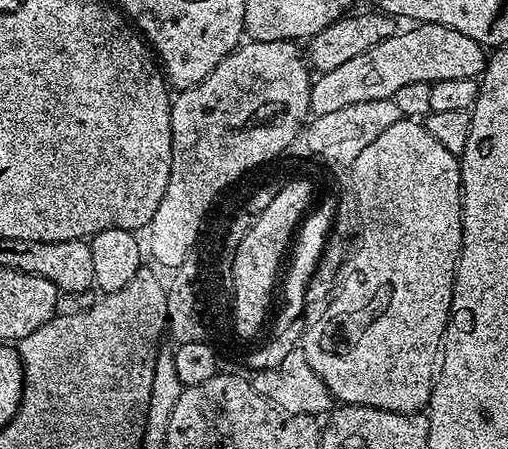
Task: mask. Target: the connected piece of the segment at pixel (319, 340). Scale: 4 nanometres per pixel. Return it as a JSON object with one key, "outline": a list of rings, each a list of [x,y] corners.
{"outline":[[[402,119],[398,123],[394,123],[394,127],[382,131],[382,135],[378,135],[378,139],[374,139],[374,143],[370,143],[370,147],[362,150],[362,155],[358,155],[358,159],[354,159],[350,173],[352,173],[350,189],[356,195],[356,202],[360,204],[362,230],[358,237],[358,248],[350,261],[351,268],[356,268],[356,274],[353,275],[349,285],[341,284],[339,286],[338,292],[332,298],[328,313],[322,315],[318,331],[312,327],[303,330],[305,333],[302,351],[306,355],[310,367],[314,367],[314,371],[318,371],[318,375],[327,383],[328,389],[331,390],[337,402],[345,405],[369,405],[395,413],[414,413],[423,410],[432,395],[434,374],[438,369],[438,358],[444,343],[444,332],[452,312],[452,284],[456,281],[456,264],[460,258],[464,231],[460,218],[462,212],[460,162],[457,154],[446,151],[446,147],[442,147],[442,143],[438,143],[438,139],[434,139],[434,135],[430,135],[430,131],[426,131],[419,120]]]}

